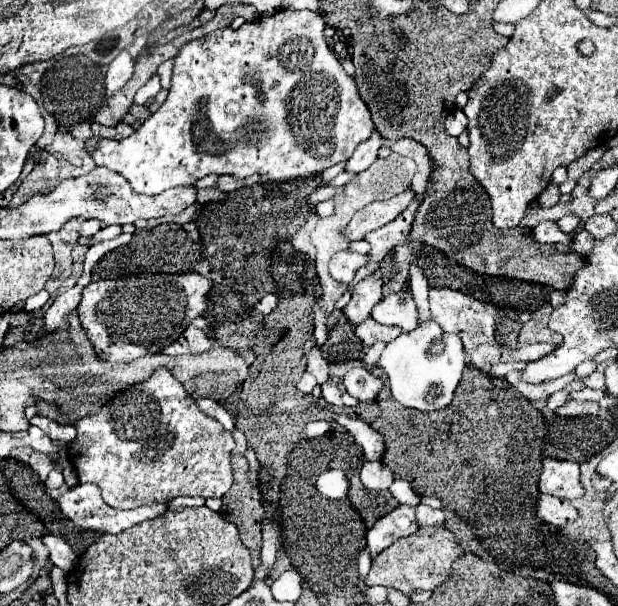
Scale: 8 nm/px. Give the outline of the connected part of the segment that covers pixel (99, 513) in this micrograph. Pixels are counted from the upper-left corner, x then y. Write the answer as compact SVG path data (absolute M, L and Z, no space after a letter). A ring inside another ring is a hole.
M78 484L74 488L70 488L68 492L64 492L58 500L60 510L66 518L70 518L76 526L84 528L84 530L94 530L94 532L110 532L110 534L118 534L122 530L132 528L138 522L144 520L152 520L156 516L162 516L168 510L168 502L158 502L158 504L148 504L148 506L138 506L132 510L114 510L108 504L104 504L104 500L100 498L100 490L92 484Z

